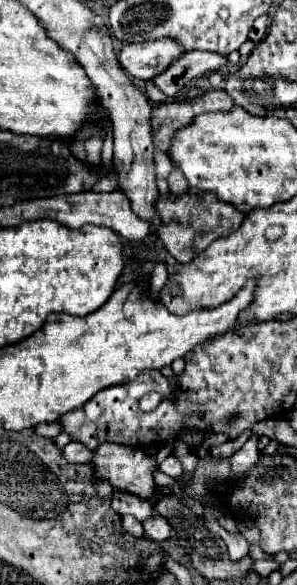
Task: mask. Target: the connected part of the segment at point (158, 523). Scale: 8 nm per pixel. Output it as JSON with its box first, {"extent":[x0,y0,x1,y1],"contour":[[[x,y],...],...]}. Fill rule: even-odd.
{"extent":[143,516,171,542],"contour":[[[151,516],[149,520],[143,522],[143,528],[145,528],[145,538],[153,542],[165,542],[171,534],[171,526],[167,524],[167,520],[163,520],[163,516]]]}

